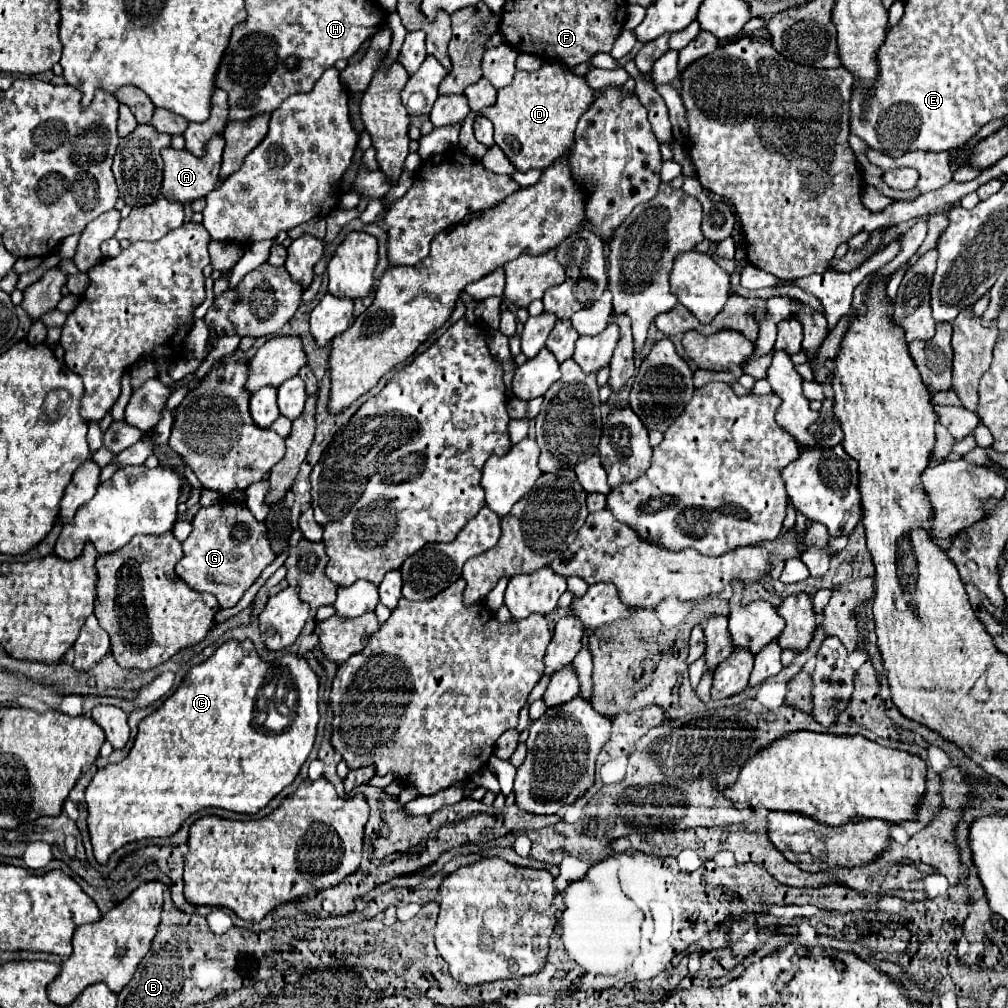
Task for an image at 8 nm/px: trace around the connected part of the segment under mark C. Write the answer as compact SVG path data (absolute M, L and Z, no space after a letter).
M230 639L224 645L220 645L212 657L208 657L204 663L200 663L188 671L188 675L182 679L180 687L152 715L148 715L146 719L140 721L138 735L136 735L136 741L134 741L134 747L130 749L130 753L120 763L112 763L112 765L106 765L104 769L98 769L94 779L90 781L90 785L86 789L86 805L88 805L88 831L90 831L90 841L92 841L96 859L100 863L106 863L108 857L116 849L120 849L126 843L144 839L144 837L170 837L182 827L182 823L192 813L200 811L202 807L222 807L228 811L250 813L250 815L258 813L262 807L266 807L274 795L278 795L288 783L294 781L302 763L308 759L308 755L312 751L318 723L320 723L318 687L320 687L320 677L312 671L312 667L308 665L308 661L304 657L298 657L292 651L282 655L274 665L266 663L266 673L264 673L264 659L258 655L258 651L250 639L244 639L244 641Z

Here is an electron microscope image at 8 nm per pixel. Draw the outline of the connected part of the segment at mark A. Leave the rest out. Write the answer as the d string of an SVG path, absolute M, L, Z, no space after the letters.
M214 135L208 141L208 147L204 149L202 157L194 157L186 149L174 149L174 147L164 147L162 159L164 159L164 179L162 179L162 189L160 195L170 201L180 201L180 203L190 203L194 199L200 199L208 195L218 183L220 183L220 163L222 163L222 151L224 151L224 137Z

